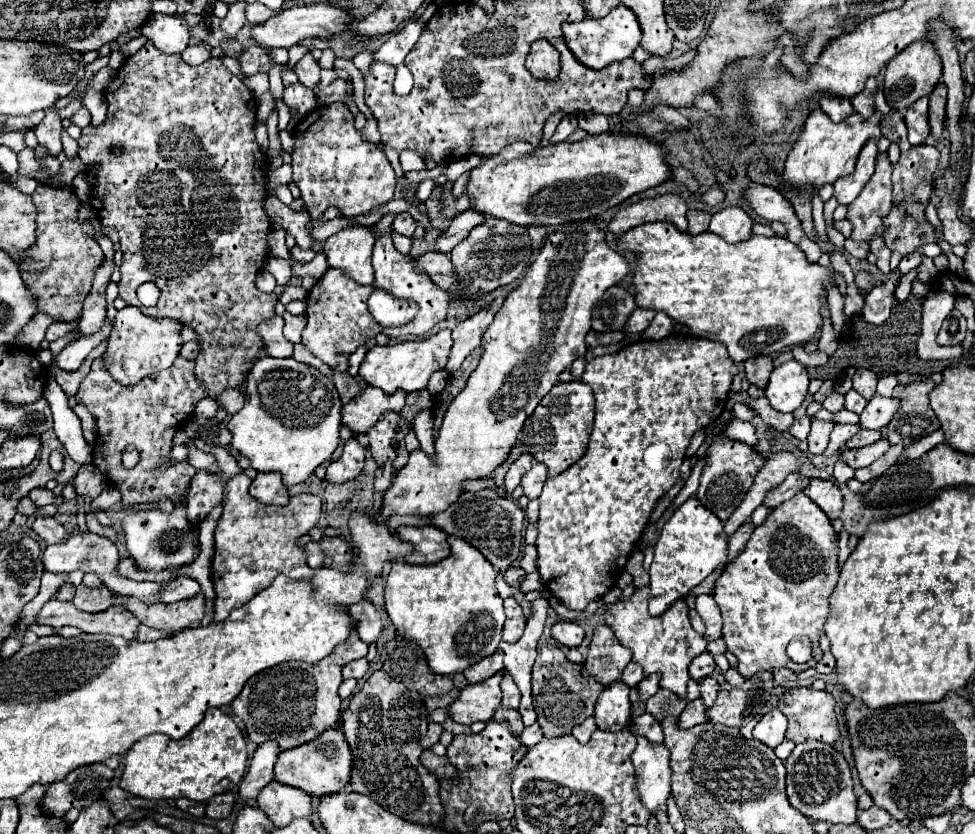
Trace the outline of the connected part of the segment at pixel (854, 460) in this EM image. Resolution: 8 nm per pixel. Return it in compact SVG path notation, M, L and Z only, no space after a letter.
M880 438L878 442L860 448L860 450L844 450L844 462L848 462L852 468L864 468L868 464L872 464L874 460L878 460L882 454L886 454L890 448L890 442L886 438Z

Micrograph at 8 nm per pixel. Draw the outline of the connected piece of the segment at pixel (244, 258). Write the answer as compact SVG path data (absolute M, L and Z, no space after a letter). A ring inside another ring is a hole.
M146 42L146 44L144 44L144 46L142 46L142 48L140 48L140 50L138 50L138 52L136 52L136 54L134 54L134 56L130 56L130 58L126 58L126 62L124 62L124 64L122 64L122 66L120 66L120 68L118 68L118 72L116 72L116 76L114 76L114 80L112 80L112 82L110 82L110 86L108 86L108 90L106 90L106 94L104 94L104 96L106 96L106 104L108 104L108 114L106 114L106 120L104 120L104 124L102 124L102 126L100 126L100 128L94 128L94 126L88 126L88 128L84 128L84 130L82 130L82 136L80 136L80 140L78 140L78 146L80 146L80 150L78 150L78 156L80 156L80 158L82 158L82 162L86 162L86 164L94 164L94 168L92 168L92 170L90 170L90 172L88 172L88 182L90 182L90 188L92 188L92 194L90 194L90 204L92 204L92 208L94 208L94 212L96 212L96 216L98 216L98 220L100 220L100 224L104 224L104 226L112 226L112 228L116 228L116 232L118 232L118 236L120 236L120 248L122 248L122 254L124 254L124 258L122 258L122 266L120 266L120 272L122 272L122 278L120 278L120 282L118 282L118 288L120 288L120 292L118 292L118 296L120 296L120 298L122 298L122 300L124 300L124 302L126 302L126 304L130 304L130 306L138 306L138 308L140 308L140 310L142 310L142 312L144 312L144 314L148 314L148 316L152 316L152 318L170 318L170 320L180 320L180 322L182 322L182 324L186 324L186 326L188 326L188 328L192 328L192 330L194 330L194 332L196 332L196 334L198 334L198 342L200 342L200 354L198 354L198 358L196 358L196 368L194 368L194 374L196 374L196 380L198 380L198 382L200 382L200 386L202 386L202 388L204 388L204 392L206 392L206 396L208 396L208 398L212 398L212 400L216 400L216 398L218 398L218 396L220 396L220 394L222 394L222 392L224 392L224 390L228 390L228 388L236 388L236 386L238 386L238 384L240 384L240 382L242 382L242 380L244 380L244 376L240 376L240 374L242 374L242 372L244 372L244 370L246 370L246 368L248 368L248 362L250 362L250 358L252 358L252 356L254 356L254 354L256 354L256 352L258 352L258 348L262 348L262 340L260 340L260 334L258 334L258 326L260 326L260 324L262 324L262 322L266 322L266 320L270 320L270 318L272 318L272 316L274 316L274 314L276 314L276 312L274 312L274 306L276 306L276 302L278 302L278 296L276 296L276 294L264 294L264 292L260 292L260 290L258 290L258 288L256 288L256 284L254 284L254 278L256 278L256 272L258 272L258 270L260 270L260 268L262 268L262 266L264 266L264 264L262 264L262 262L264 262L264 258L266 258L266 240L264 240L264 238L268 238L268 232L270 232L270 218L268 218L268 216L266 216L266 212L264 212L264 202L266 202L266 196L268 196L268 192L266 192L266 190L264 190L264 184L266 184L266 174L264 174L264 172L266 172L266 154L264 154L264 152L260 152L260 146L258 146L258 142L256 142L256 138L254 138L254 130L252 130L252 128L254 128L254 118L256 118L256 106L254 106L254 96L252 96L252 92L250 92L250 90L248 90L248 88L246 88L246 84L244 84L244 82L242 82L242 80L240 80L240 78L236 78L236 76L234 76L234 74L230 74L230 72L228 72L228 70L226 70L226 66L224 66L224 64L222 64L222 62L220 62L220 60L218 60L218 58L210 58L210 60L206 60L206 62L204 62L204 64L200 64L200 66L190 66L190 64L186 64L186 62L184 62L184 60L182 60L182 56L180 56L180 54L172 54L172 56L168 56L168 54L164 54L164 52L160 52L160 50L158 50L158 48L156 48L156 46L154 46L154 44L152 44L152 42ZM114 144L118 144L118 146L120 146L120 152L112 152L112 150L110 150L110 146L114 146ZM206 158L210 158L210 164L208 164L208 166L212 166L212 168L204 168L204 170L202 170L202 168L200 168L200 166L206 166L206 164L204 164L204 162L206 162ZM176 170L190 170L190 178L186 178L186 182L180 182L180 178L178 178L178 174L176 174ZM214 172L220 172L220 174L222 174L222 178L216 178L216 180L214 180L214 178L210 178L210 174L214 174ZM146 280L150 280L150 282L154 282L154 284L156 284L156 286L158 286L158 288L160 288L160 292L162 292L162 294L160 294L160 300L158 300L158 304L156 304L156 306L154 306L154 308L144 308L144 306L142 306L142 304L140 304L140 300L138 300L138 298L136 298L136 288L138 288L138 286L140 286L140 284L144 284L144 282L146 282Z

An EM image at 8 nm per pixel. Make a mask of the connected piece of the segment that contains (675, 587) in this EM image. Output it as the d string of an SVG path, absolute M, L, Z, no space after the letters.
M690 496L674 516L664 524L660 540L654 546L654 562L650 566L650 614L660 616L678 598L684 598L714 568L726 564L726 538L722 538L722 522L708 512L694 496Z

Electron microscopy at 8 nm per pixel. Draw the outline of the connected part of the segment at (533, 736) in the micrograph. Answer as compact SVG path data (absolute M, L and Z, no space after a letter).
M536 722L536 724L528 726L528 728L524 728L524 732L520 734L520 740L522 740L524 746L532 748L532 746L542 738L542 736L544 736L544 734L542 734L542 728L540 728L540 724Z

